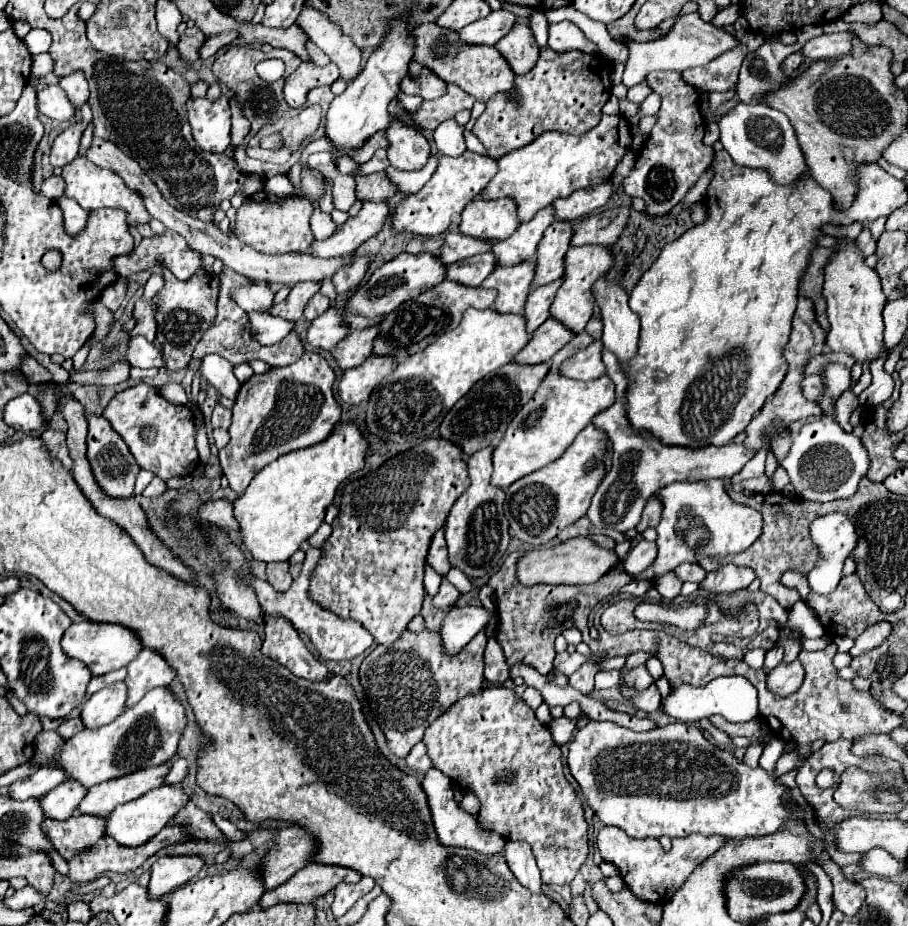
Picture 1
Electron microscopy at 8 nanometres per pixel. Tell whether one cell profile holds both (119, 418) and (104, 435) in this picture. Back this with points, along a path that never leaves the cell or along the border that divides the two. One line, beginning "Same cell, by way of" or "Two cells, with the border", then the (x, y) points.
Two cells, with the border (101, 415), (106, 418), (112, 425), (112, 428), (124, 439), (141, 469)

